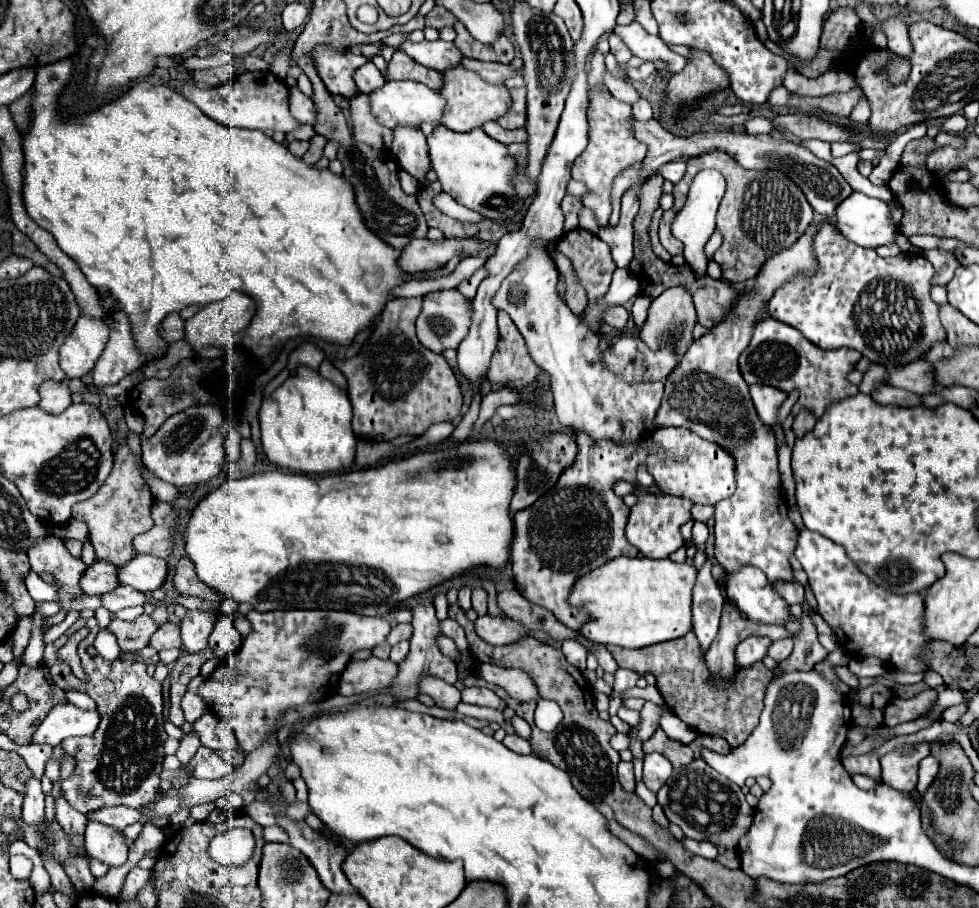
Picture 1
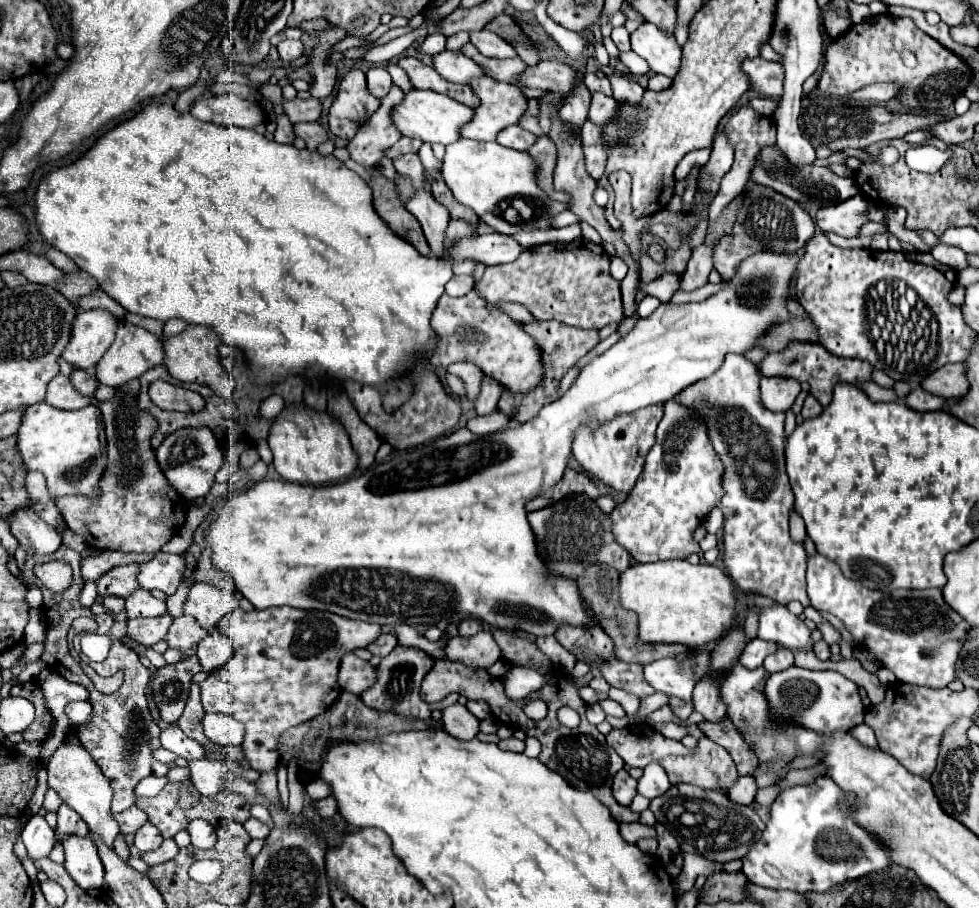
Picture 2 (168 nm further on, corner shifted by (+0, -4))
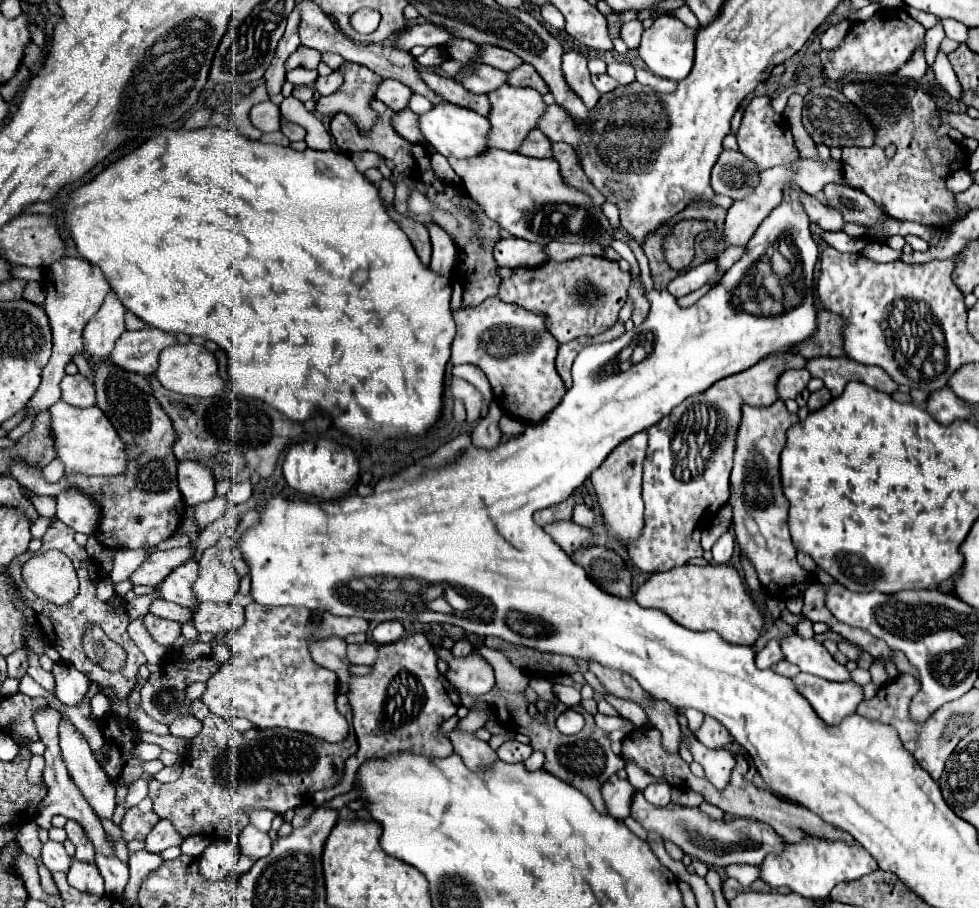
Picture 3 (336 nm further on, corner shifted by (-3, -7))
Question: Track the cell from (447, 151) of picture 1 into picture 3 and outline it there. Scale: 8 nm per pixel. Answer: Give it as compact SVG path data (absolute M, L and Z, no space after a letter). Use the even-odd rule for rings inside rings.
M489 149L473 159L449 157L449 165L463 179L467 193L483 207L487 217L515 237L543 245L551 241L599 243L605 249L615 241L613 231L605 231L607 217L603 215L603 209L595 207L585 191L577 191L577 187L569 187L561 179L559 163L555 159L533 159L523 157L521 153Z

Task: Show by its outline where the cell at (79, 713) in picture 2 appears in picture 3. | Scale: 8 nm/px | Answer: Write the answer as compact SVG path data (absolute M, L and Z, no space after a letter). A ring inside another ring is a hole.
M55 663L53 665L53 677L55 677L55 695L67 703L77 705L83 701L85 693L89 691L89 679L81 675L73 665L69 663Z

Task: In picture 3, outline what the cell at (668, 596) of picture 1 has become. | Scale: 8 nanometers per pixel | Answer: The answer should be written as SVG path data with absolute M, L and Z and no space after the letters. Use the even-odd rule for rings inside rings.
M681 565L665 573L653 573L635 593L641 607L653 607L667 613L675 623L691 631L717 631L735 645L755 645L765 625L761 607L747 593L741 575L731 565Z

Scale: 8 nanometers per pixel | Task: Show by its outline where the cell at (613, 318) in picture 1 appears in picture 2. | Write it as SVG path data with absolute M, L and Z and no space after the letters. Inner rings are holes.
M584 238L576 242L554 242L524 250L514 262L490 266L480 278L482 294L494 292L496 300L520 302L538 320L560 320L578 328L604 328L624 318L620 282L610 274L610 256L600 244Z

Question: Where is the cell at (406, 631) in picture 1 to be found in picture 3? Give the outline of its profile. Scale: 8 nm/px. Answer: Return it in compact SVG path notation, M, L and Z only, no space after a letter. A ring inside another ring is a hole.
M363 643L363 645L349 645L347 647L347 659L353 665L371 665L377 659L377 643Z

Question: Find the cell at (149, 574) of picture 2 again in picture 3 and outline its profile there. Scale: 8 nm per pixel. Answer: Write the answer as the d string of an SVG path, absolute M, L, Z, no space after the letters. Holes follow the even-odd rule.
M189 561L185 565L177 567L175 571L171 571L167 575L167 579L159 585L163 599L173 601L173 603L183 605L183 607L191 607L191 609L201 605L203 601L197 599L193 593L193 583L197 579L197 573L199 573L197 561Z

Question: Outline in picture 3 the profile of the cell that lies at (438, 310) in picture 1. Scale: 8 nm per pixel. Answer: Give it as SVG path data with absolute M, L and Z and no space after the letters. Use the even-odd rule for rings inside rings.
M489 297L485 299L479 307L473 309L461 309L453 315L455 323L457 323L457 337L453 341L453 349L451 349L451 363L459 365L459 363L471 363L475 367L479 367L491 387L493 387L493 399L495 403L513 419L519 419L523 423L537 423L541 419L545 419L545 415L557 407L557 403L563 399L565 395L565 385L563 379L559 377L557 369L555 369L555 357L557 357L557 339L547 331L545 327L545 317L531 313L523 307L517 305L509 305L503 303L499 297Z

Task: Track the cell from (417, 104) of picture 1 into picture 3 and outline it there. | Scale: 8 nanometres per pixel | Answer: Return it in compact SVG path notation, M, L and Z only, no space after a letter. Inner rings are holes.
M445 103L445 105L435 105L429 113L421 115L421 131L427 143L431 143L437 149L437 153L441 153L443 157L453 155L461 159L471 159L477 157L477 153L483 155L489 149L487 135L491 131L491 123L487 117L477 115L475 111Z

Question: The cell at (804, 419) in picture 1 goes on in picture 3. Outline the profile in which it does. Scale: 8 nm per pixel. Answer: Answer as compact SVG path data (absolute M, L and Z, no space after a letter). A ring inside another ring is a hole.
M821 387L819 391L811 393L807 407L809 407L809 411L817 411L817 409L821 409L823 405L827 405L829 401L831 401L831 393L829 393L829 389L827 389L827 387Z

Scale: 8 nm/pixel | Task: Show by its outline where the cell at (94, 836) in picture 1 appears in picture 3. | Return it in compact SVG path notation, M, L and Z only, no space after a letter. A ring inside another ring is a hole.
M59 723L59 739L61 739L63 761L67 763L67 769L69 769L69 775L73 779L73 783L79 787L79 791L83 793L83 797L89 801L89 805L93 807L93 811L99 817L111 819L113 817L113 809L115 809L115 783L99 767L97 759L91 753L91 747L89 747L87 739L71 723Z

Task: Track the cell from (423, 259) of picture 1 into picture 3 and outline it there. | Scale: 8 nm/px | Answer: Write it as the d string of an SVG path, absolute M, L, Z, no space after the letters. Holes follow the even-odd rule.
M517 237L501 239L495 245L493 255L495 255L495 261L499 263L499 267L511 267L511 269L539 267L539 263L543 263L549 257L545 251L545 245L517 239Z

